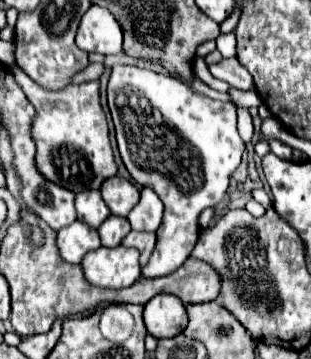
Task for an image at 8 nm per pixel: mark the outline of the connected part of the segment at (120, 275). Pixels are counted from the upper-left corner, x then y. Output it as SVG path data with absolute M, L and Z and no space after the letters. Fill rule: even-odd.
M122 244L116 248L100 246L98 250L88 252L86 260L82 260L84 276L98 288L132 286L140 278L138 256L138 250L126 248Z

